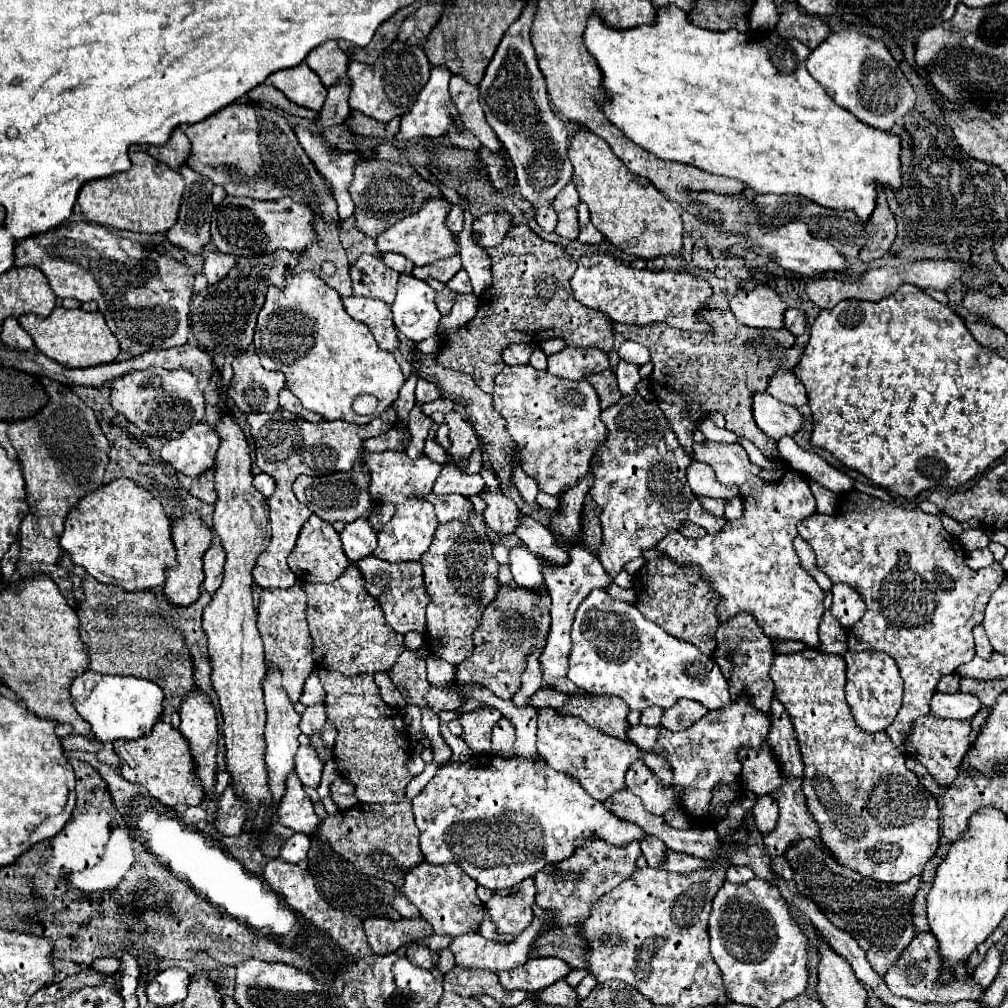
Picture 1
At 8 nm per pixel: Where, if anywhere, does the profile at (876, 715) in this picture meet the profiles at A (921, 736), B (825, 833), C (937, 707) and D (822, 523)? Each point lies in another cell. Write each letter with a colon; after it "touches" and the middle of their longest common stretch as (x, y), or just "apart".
A: apart
B: touches (849, 705)
C: apart
D: touches (899, 674)

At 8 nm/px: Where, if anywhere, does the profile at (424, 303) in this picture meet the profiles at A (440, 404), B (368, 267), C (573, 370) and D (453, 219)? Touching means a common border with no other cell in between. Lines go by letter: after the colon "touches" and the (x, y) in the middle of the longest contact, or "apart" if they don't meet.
A: apart
B: touches (396, 290)
C: apart
D: apart

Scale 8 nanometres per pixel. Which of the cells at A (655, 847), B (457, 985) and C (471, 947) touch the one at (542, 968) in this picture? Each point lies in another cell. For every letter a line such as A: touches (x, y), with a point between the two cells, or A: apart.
A: apart
B: touches (508, 990)
C: touches (515, 967)

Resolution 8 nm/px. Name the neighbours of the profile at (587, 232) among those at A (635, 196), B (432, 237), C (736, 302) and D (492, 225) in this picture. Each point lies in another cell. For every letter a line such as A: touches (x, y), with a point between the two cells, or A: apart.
A: touches (590, 219)
B: apart
C: apart
D: apart

